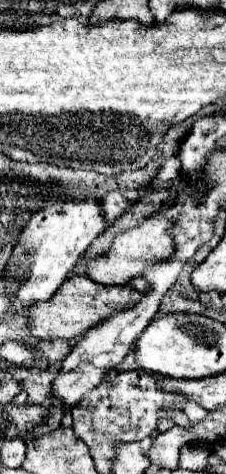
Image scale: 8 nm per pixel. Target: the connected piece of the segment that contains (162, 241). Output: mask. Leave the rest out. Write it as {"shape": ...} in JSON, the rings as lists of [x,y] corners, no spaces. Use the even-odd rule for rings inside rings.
{"shape":[[[158,213],[158,215],[152,215],[152,217],[144,219],[140,225],[116,235],[108,253],[98,255],[94,259],[88,259],[86,275],[92,281],[102,283],[102,285],[126,285],[130,279],[140,277],[146,263],[168,259],[172,255],[174,245],[172,245],[172,239],[166,233],[168,227],[170,227],[170,221],[164,215]]]}

